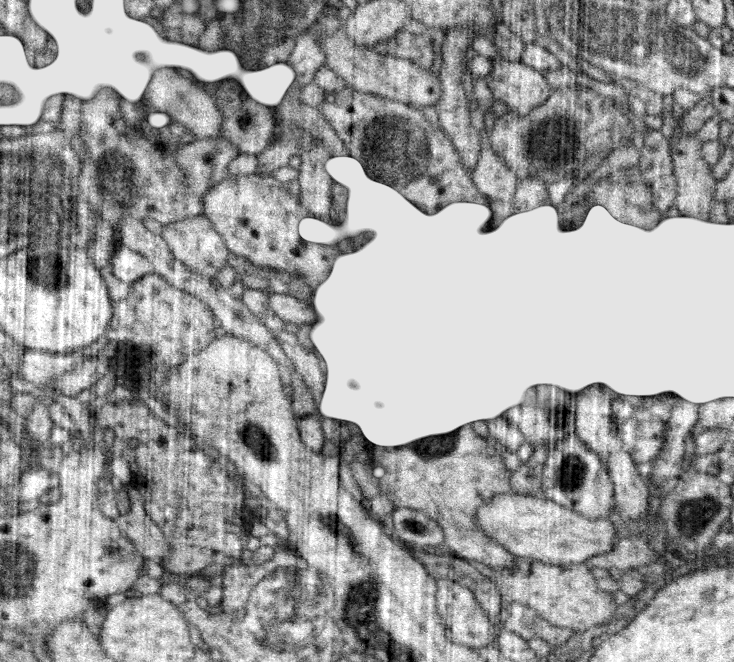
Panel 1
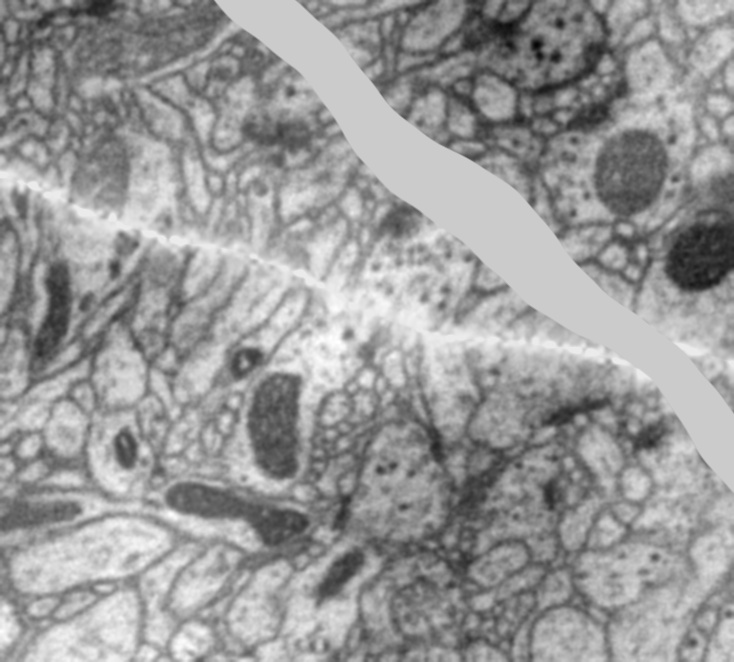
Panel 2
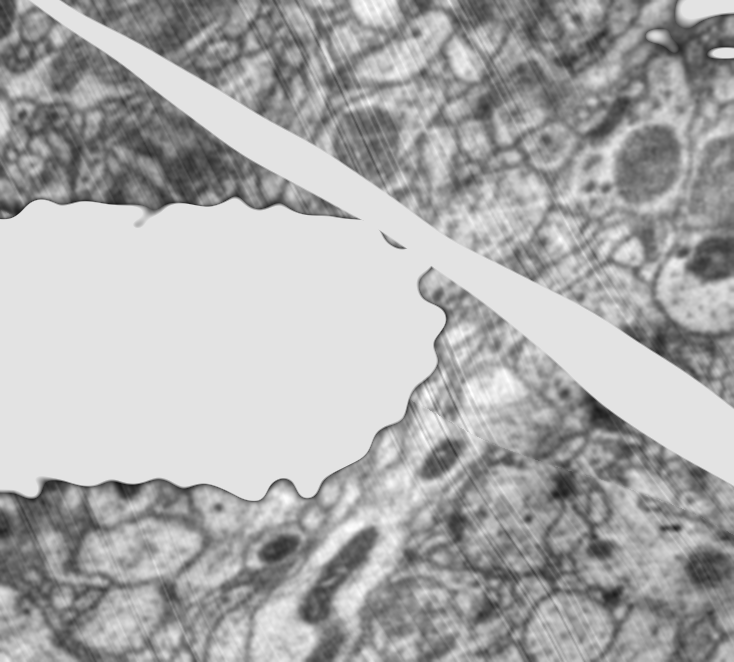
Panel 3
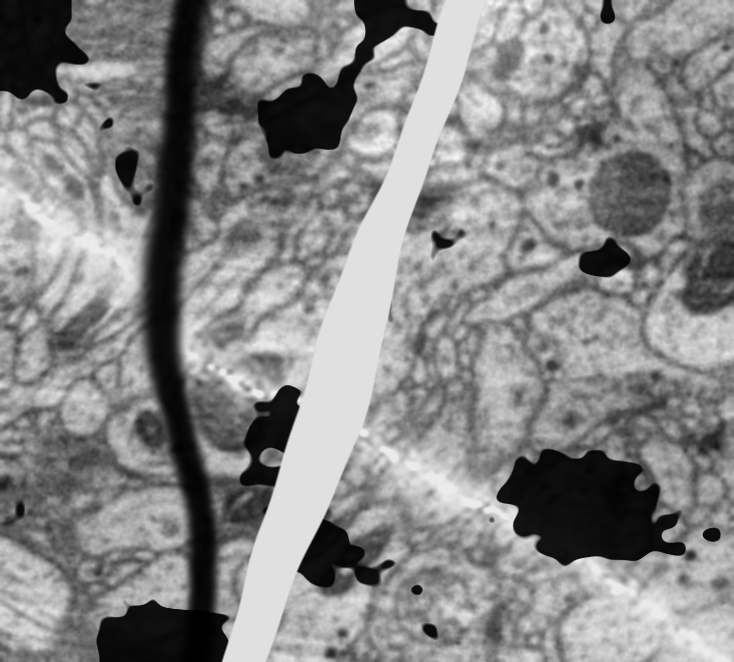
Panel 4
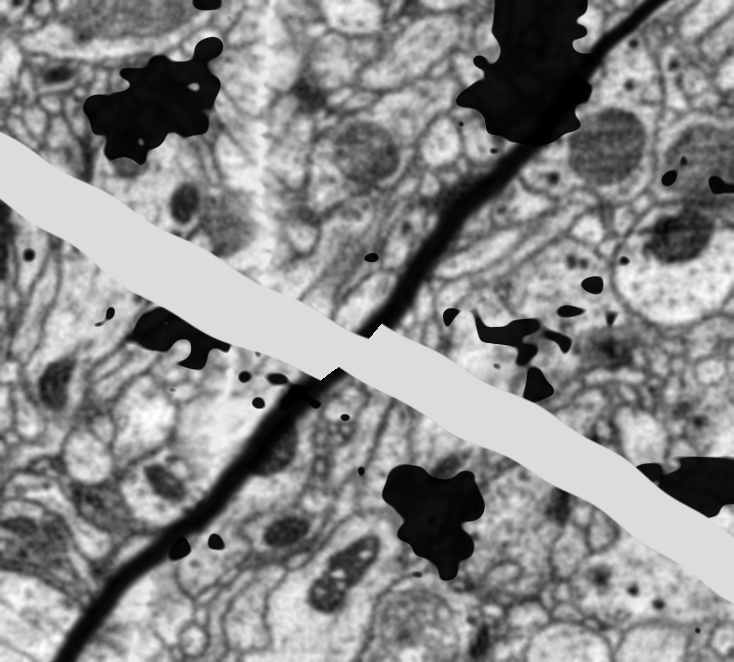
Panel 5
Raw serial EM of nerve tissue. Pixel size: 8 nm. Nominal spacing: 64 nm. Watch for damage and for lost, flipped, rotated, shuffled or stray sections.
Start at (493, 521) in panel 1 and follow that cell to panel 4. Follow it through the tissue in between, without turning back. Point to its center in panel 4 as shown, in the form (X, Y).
(161, 518)

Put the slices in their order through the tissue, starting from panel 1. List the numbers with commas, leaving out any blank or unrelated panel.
1, 3, 5, 4, 2

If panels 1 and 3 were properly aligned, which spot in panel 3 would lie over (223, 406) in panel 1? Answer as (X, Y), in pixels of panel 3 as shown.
(511, 438)

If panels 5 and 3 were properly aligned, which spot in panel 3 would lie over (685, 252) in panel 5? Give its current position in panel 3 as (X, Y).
(722, 271)

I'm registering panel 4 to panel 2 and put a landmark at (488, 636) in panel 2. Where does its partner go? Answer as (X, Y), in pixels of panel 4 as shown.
(510, 630)

